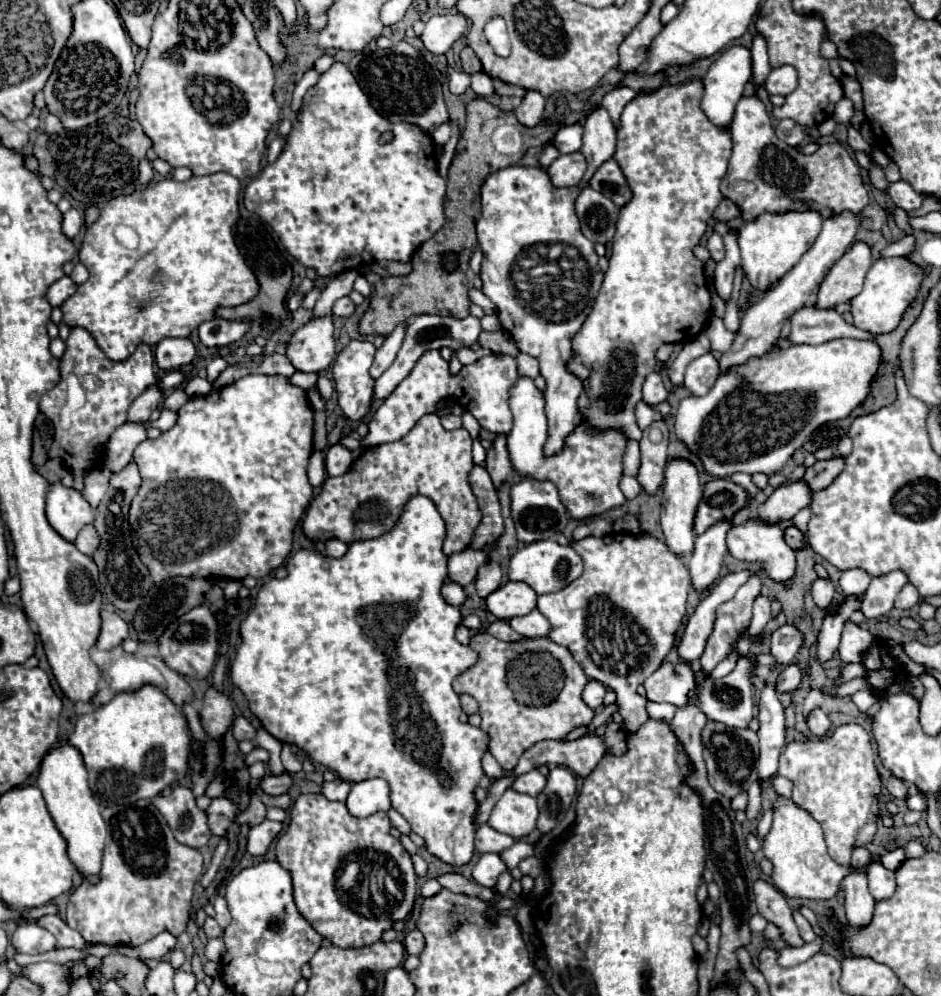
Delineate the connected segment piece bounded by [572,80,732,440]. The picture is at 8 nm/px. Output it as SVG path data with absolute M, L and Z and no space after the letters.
M688 82L660 88L650 94L638 94L622 112L618 128L618 148L614 160L620 164L630 188L632 200L620 208L616 236L612 242L610 268L604 274L600 294L582 328L572 338L572 356L590 370L584 390L578 398L582 424L596 430L620 430L628 440L640 440L642 430L636 424L634 408L642 400L642 384L656 368L656 350L666 342L686 342L706 328L710 316L710 292L706 286L704 264L692 254L692 248L706 232L706 220L722 200L720 182L732 154L730 132L716 128L700 108L702 82Z

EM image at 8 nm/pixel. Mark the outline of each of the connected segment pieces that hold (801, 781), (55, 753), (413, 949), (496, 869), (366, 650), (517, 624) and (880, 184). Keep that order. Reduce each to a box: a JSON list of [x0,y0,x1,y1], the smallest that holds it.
[[777,724,882,864],[38,746,106,884],[404,930,424,954],[472,854,506,888],[230,494,488,866],[508,610,550,638],[868,162,888,190]]

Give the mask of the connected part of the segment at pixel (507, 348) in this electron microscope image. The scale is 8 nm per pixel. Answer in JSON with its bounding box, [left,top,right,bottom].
[478,330,519,357]

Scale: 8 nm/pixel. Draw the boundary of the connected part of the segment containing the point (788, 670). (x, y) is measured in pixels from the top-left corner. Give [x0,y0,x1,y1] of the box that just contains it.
[776,664,804,692]

